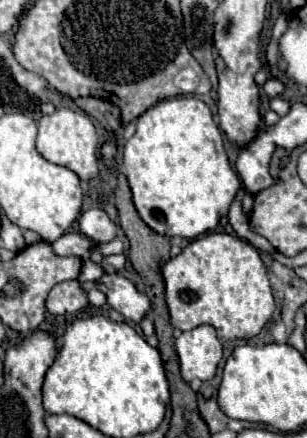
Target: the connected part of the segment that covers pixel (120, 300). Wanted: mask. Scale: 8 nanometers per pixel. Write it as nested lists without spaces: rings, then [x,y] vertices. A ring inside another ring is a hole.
[[[105,274],[99,280],[99,290],[107,294],[107,302],[125,318],[139,324],[151,314],[151,300],[139,292],[127,278],[119,274]]]

